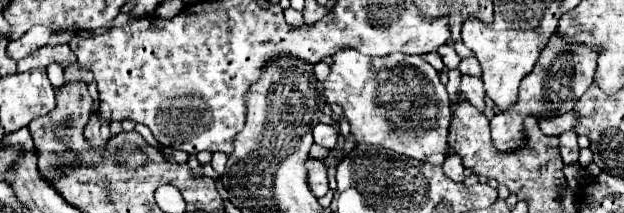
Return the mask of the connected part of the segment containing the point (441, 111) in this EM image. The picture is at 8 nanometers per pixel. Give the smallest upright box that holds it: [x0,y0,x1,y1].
[325,48,451,164]

